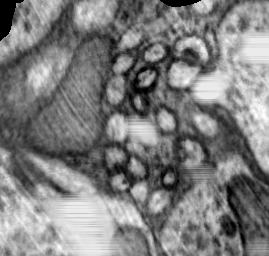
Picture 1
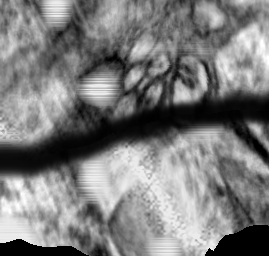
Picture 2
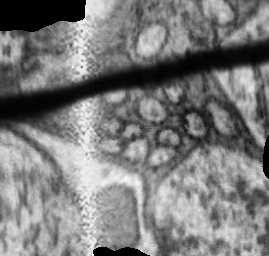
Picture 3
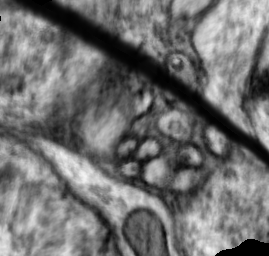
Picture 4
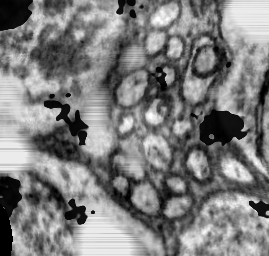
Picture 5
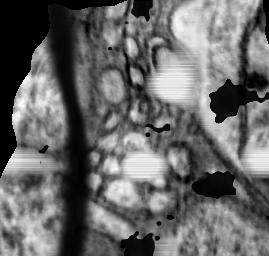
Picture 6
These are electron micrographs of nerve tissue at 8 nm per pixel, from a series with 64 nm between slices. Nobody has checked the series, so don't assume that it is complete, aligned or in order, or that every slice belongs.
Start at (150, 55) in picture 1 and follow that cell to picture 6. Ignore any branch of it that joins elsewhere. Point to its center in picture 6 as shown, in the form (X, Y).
(131, 47)

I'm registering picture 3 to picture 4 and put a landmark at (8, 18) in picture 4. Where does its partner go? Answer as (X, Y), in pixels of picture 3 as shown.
(2, 81)

